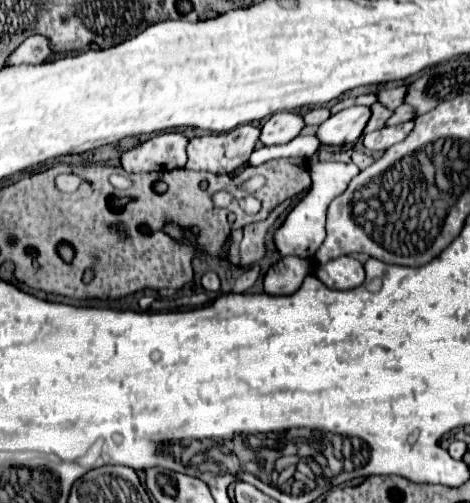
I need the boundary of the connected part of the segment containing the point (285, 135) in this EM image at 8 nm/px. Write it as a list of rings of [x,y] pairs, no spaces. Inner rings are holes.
[[[277,112],[273,114],[261,130],[261,142],[265,146],[279,146],[287,144],[289,140],[297,138],[303,130],[305,122],[301,114],[295,112]]]

